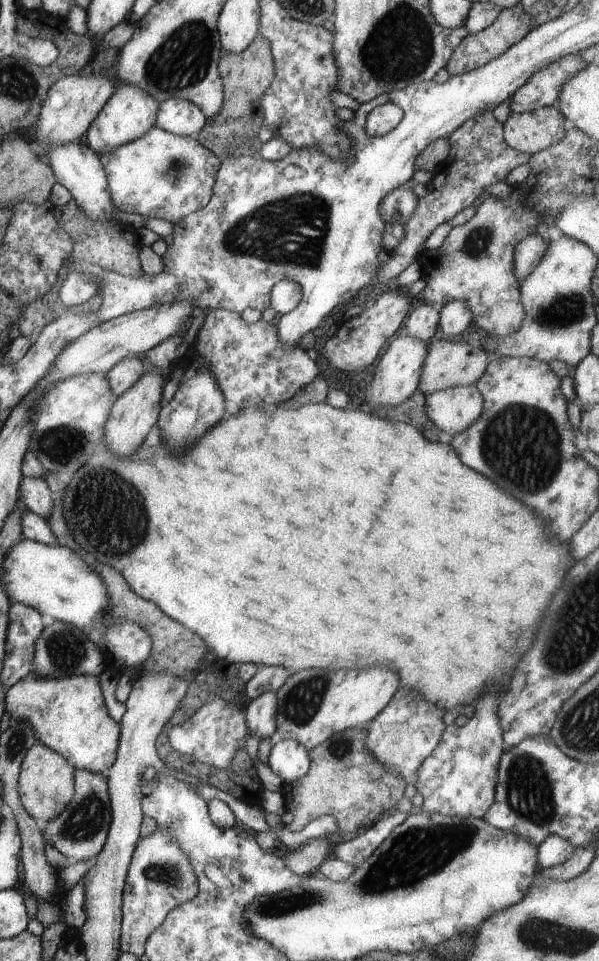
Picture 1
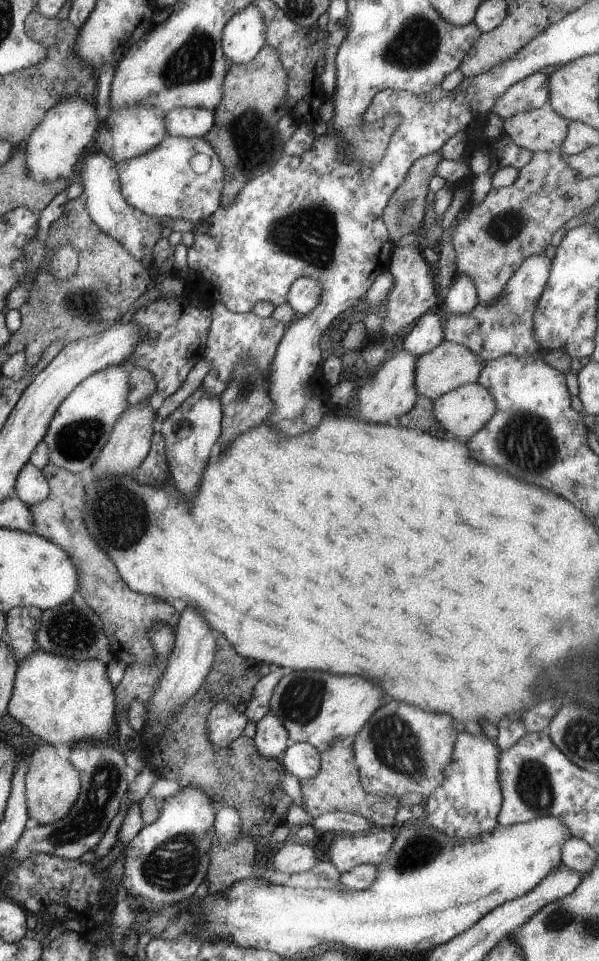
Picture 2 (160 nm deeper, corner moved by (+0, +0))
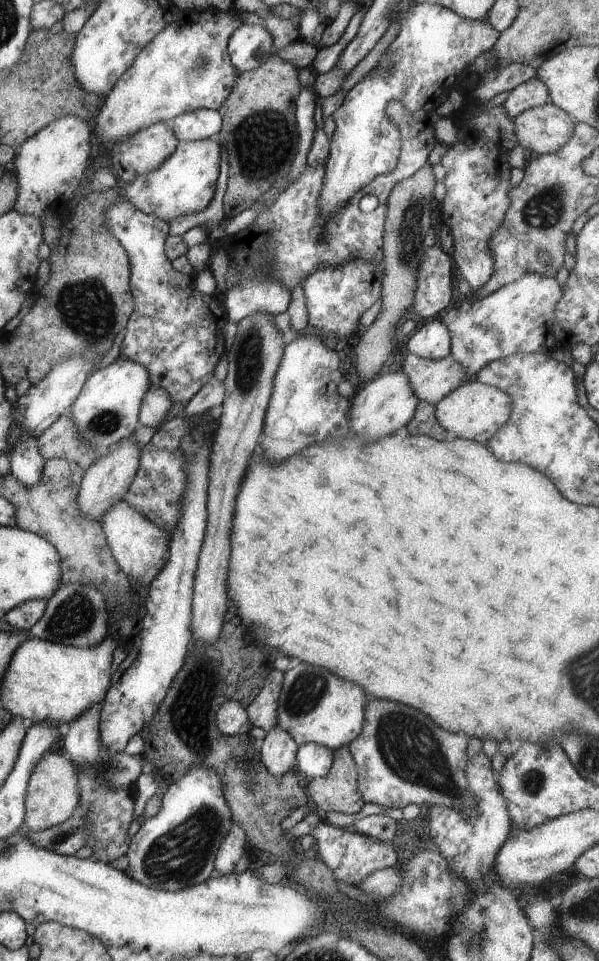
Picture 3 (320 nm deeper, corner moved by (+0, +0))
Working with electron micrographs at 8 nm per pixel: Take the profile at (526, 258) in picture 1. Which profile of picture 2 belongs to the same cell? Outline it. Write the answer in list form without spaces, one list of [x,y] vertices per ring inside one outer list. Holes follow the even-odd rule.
[[[544,255],[529,256],[510,277],[504,292],[487,305],[478,303],[469,313],[449,315],[444,326],[444,341],[450,341],[471,350],[482,362],[507,354],[536,355],[541,351],[534,334],[534,315],[537,302],[549,279],[551,260]]]

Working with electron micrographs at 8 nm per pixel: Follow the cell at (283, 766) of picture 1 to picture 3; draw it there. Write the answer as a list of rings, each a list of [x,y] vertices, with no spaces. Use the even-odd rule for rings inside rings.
[[[306,743],[297,750],[295,771],[304,772],[310,778],[324,777],[332,768],[334,751],[316,743]]]

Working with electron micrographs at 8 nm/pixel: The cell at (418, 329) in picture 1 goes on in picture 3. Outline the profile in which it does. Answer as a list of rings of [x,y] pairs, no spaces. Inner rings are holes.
[[[430,321],[412,332],[406,348],[412,354],[425,359],[436,361],[446,358],[451,354],[451,332],[442,321]]]

